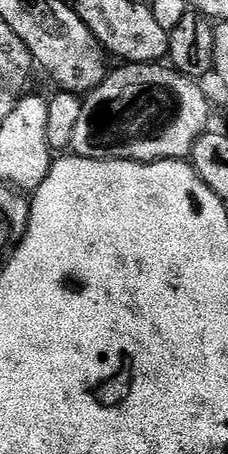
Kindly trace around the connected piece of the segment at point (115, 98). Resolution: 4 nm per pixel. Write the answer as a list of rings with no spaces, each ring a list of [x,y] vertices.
[[[164,62],[154,64],[130,64],[125,63],[123,66],[116,68],[107,73],[104,81],[101,82],[94,91],[87,93],[83,97],[78,114],[78,122],[74,122],[72,131],[72,143],[70,145],[71,155],[90,158],[91,160],[139,160],[141,162],[151,162],[153,160],[184,160],[191,157],[194,142],[209,127],[208,124],[208,100],[204,97],[204,92],[199,88],[197,81],[191,76],[183,76],[175,68]]]

